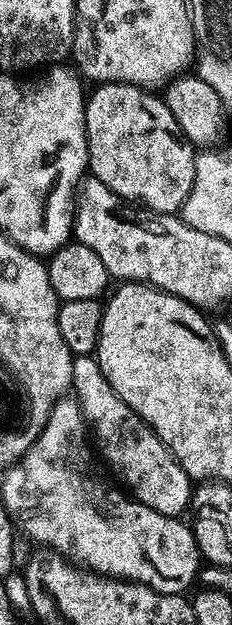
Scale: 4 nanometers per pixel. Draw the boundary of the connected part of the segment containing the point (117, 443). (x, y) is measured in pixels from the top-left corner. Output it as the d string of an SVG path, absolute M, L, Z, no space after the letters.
M94 354L74 356L71 385L73 396L75 395L76 401L79 402L78 414L83 416L84 424L89 425L90 430L91 427L95 430L95 447L99 450L100 457L111 466L112 473L124 483L122 486L139 503L149 505L149 509L157 509L157 513L162 515L182 516L184 514L182 511L186 507L188 510L193 499L193 494L191 495L193 480L185 473L185 469L181 469L179 462L171 456L171 450L159 440L157 433L153 433L149 424L140 415L133 413L133 409L129 409L129 405L125 405L121 397L117 397L105 373L101 373L101 365Z

